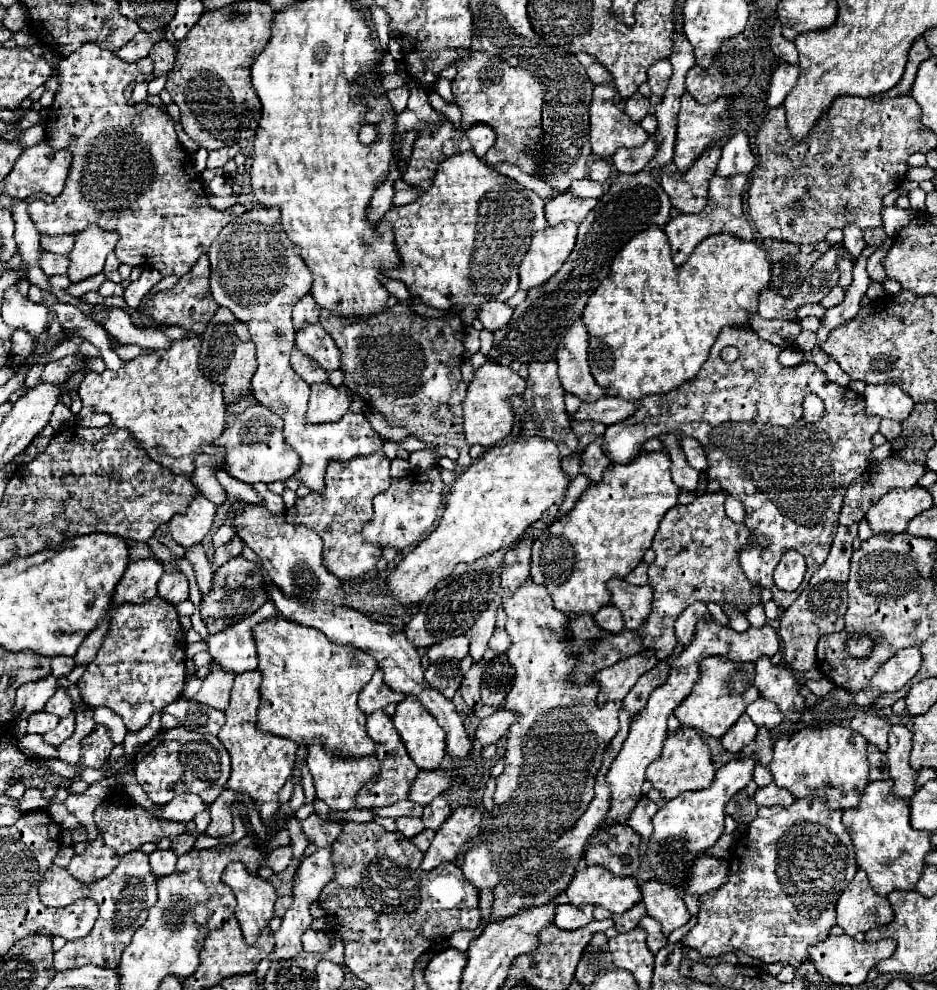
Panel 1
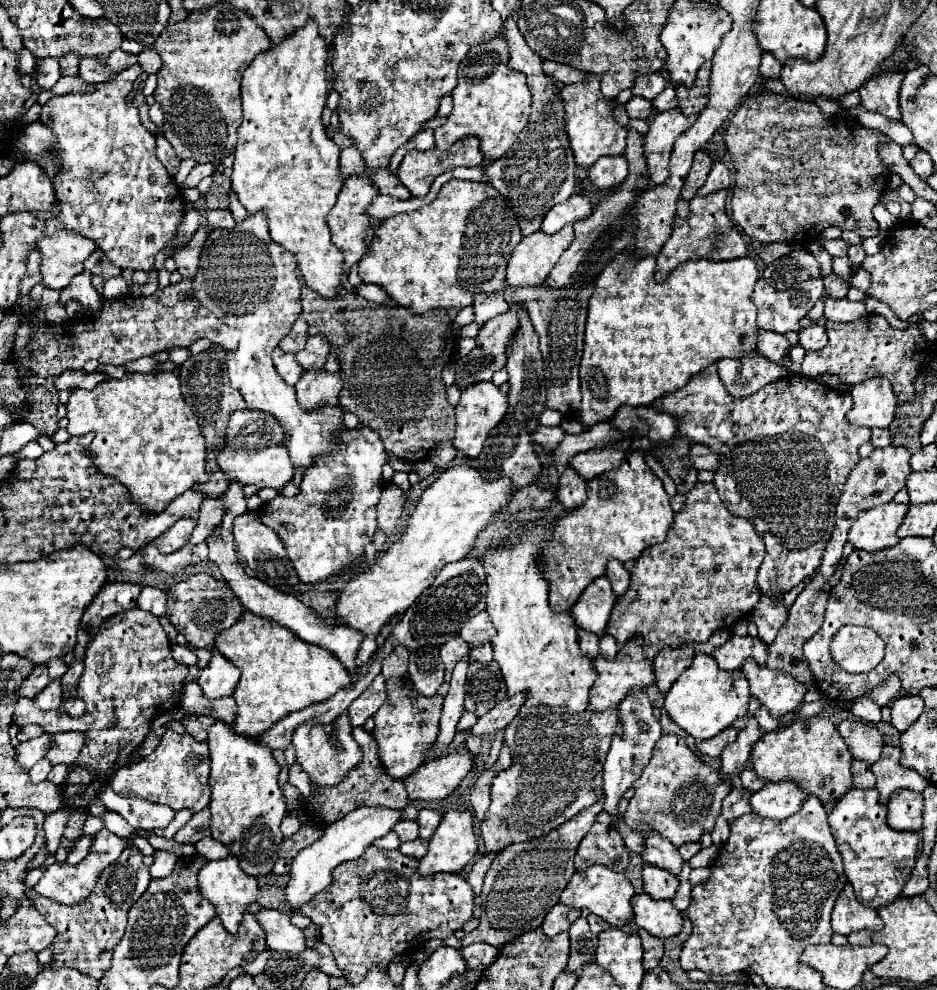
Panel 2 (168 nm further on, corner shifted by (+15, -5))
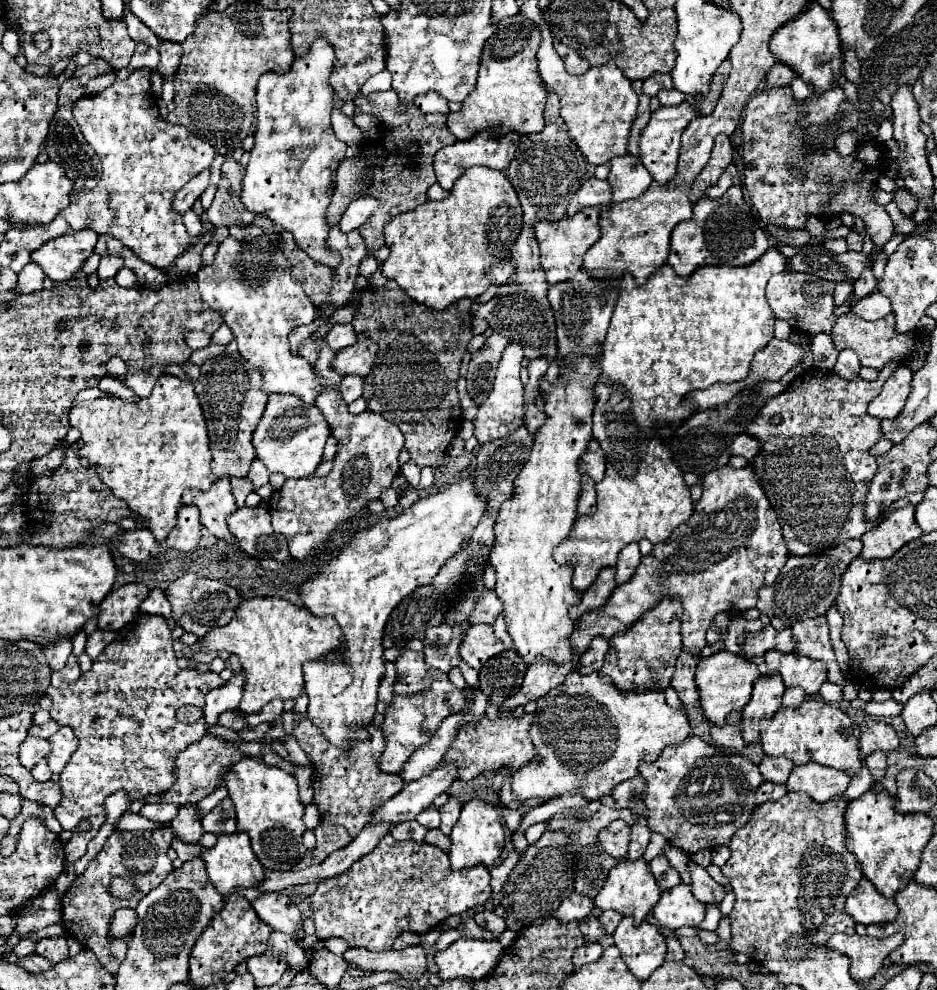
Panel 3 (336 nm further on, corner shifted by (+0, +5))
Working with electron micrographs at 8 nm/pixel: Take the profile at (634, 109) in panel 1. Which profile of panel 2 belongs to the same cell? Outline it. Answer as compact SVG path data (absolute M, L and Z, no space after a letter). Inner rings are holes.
M632 97L626 105L624 105L626 113L634 119L648 119L650 111L652 111L652 103L644 97Z

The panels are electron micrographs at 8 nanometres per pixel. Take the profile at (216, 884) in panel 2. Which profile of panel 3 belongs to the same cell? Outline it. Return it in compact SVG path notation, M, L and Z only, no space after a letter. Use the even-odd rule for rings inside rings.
M233 833L233 835L217 835L217 843L201 853L201 859L205 861L207 877L215 885L219 893L225 897L233 893L239 887L257 887L259 881L263 881L263 867L259 859L255 857L247 833Z

